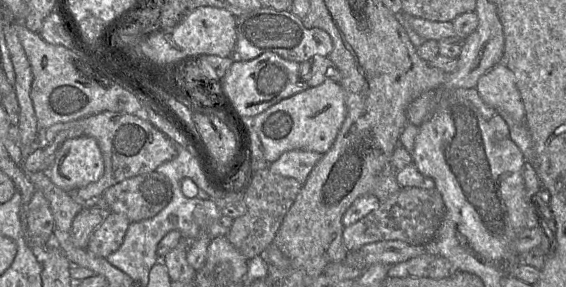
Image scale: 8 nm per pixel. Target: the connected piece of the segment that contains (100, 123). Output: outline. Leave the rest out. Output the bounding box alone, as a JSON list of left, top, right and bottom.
[41,111,176,203]

